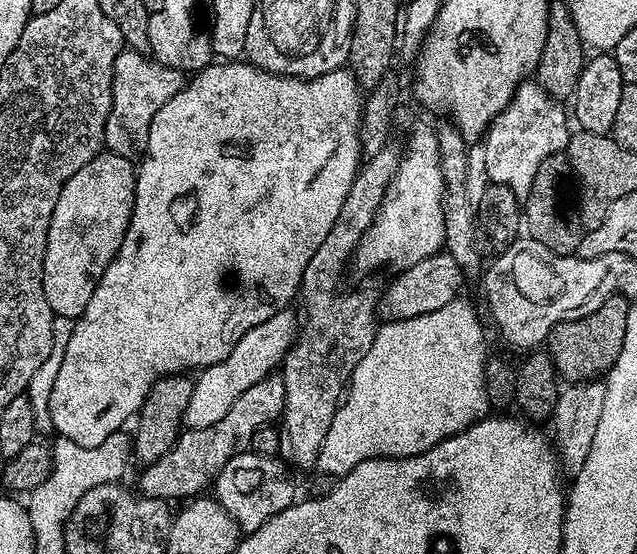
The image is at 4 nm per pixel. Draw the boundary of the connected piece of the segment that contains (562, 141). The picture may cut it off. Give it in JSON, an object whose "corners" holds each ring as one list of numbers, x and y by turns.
{"corners":[[524,81,515,91,515,96,494,123,482,136,483,171,492,183,500,183,515,194,516,200,527,198,533,189,533,177,545,157,566,152,567,142,571,140,572,128,567,128,569,115,563,112,564,104,554,99,537,81]]}

